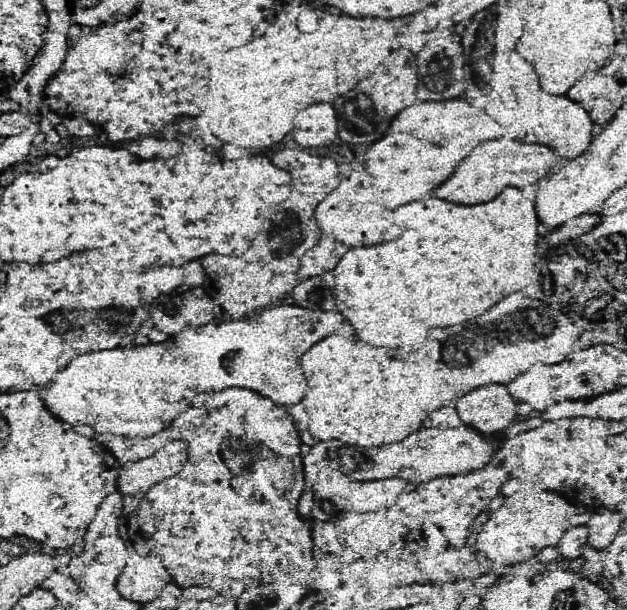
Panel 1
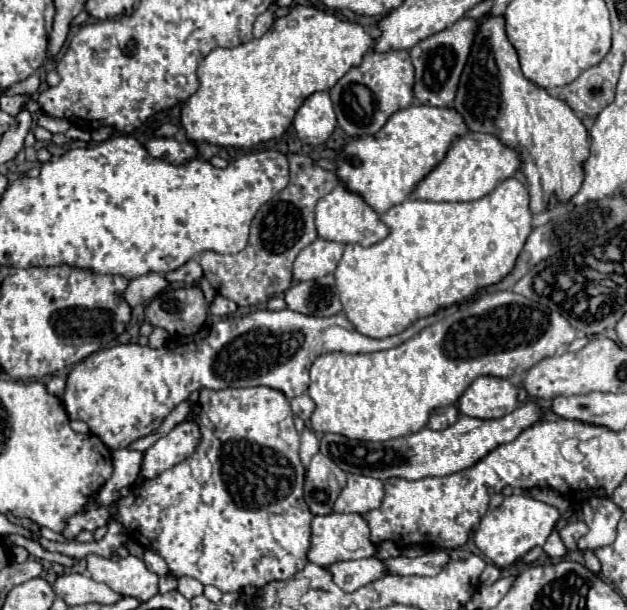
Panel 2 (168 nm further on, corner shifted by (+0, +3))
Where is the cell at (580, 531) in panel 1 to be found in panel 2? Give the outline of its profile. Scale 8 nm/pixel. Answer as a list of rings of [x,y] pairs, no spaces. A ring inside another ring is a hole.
[[[572,521],[572,523],[568,523],[568,525],[560,531],[560,537],[562,537],[566,549],[568,549],[568,551],[578,551],[576,541],[578,541],[582,535],[586,535],[586,531],[588,531],[588,527],[586,527],[584,521]]]

